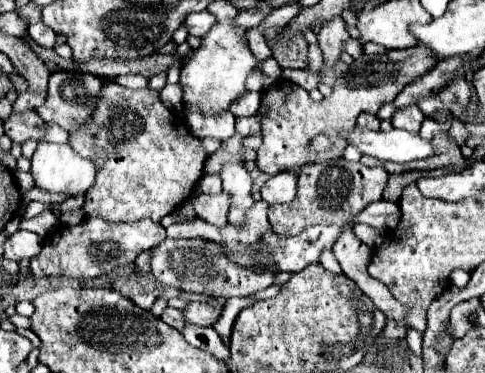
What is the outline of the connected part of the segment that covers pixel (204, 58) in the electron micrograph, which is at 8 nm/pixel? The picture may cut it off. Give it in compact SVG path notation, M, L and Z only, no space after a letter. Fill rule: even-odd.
M236 20L216 22L210 32L202 38L200 48L194 50L180 70L180 84L184 90L186 106L196 106L204 114L218 114L228 110L230 102L246 92L244 80L254 70L256 62L248 48L248 34L236 30Z

